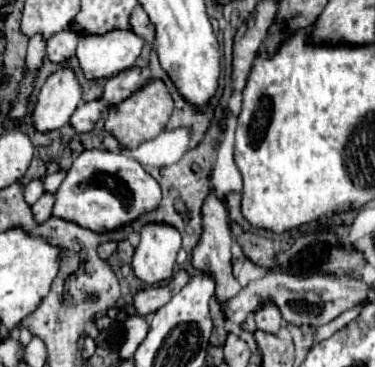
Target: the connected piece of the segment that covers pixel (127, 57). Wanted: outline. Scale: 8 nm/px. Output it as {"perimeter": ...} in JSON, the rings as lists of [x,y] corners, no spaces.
{"perimeter":[[[127,30],[81,36],[77,44],[77,60],[87,80],[99,80],[131,68],[141,48],[143,38]]]}

